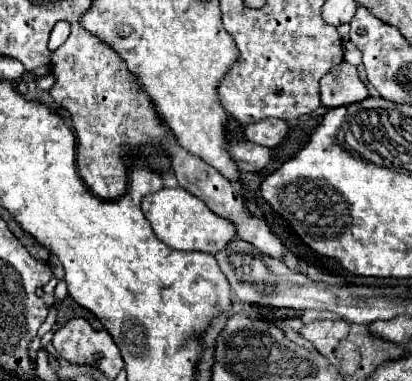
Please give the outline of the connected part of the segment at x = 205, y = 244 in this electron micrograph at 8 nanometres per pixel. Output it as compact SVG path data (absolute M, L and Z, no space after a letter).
M180 186L162 188L154 194L148 194L142 200L142 212L152 224L154 234L174 250L200 250L216 254L234 238L234 226L230 224L230 220L222 220L220 216L216 216L200 198Z

